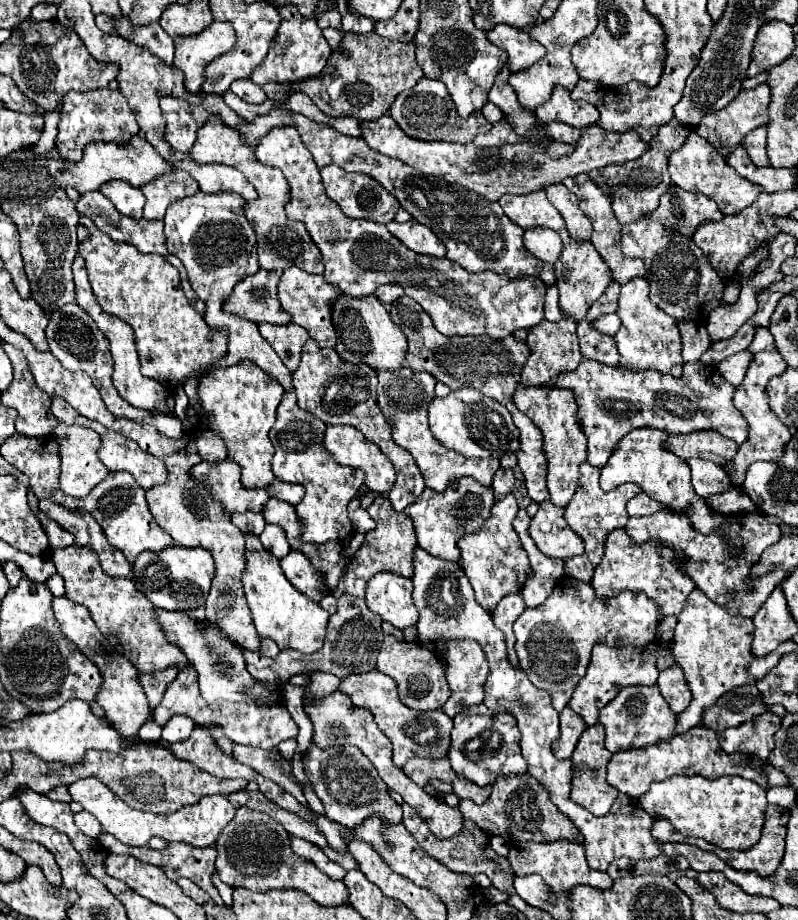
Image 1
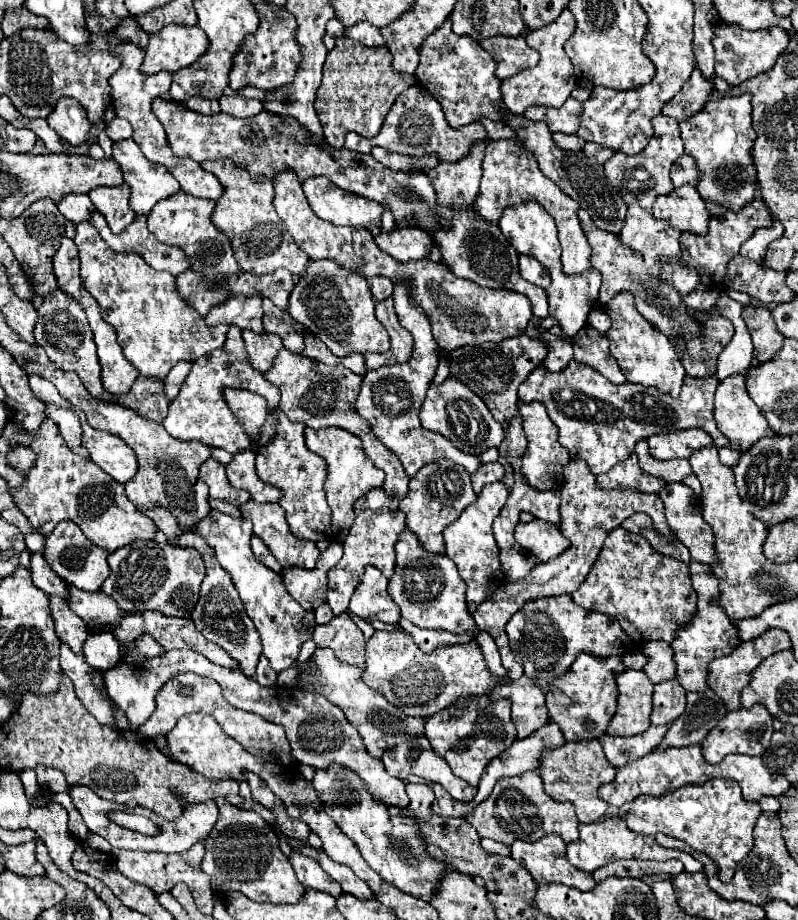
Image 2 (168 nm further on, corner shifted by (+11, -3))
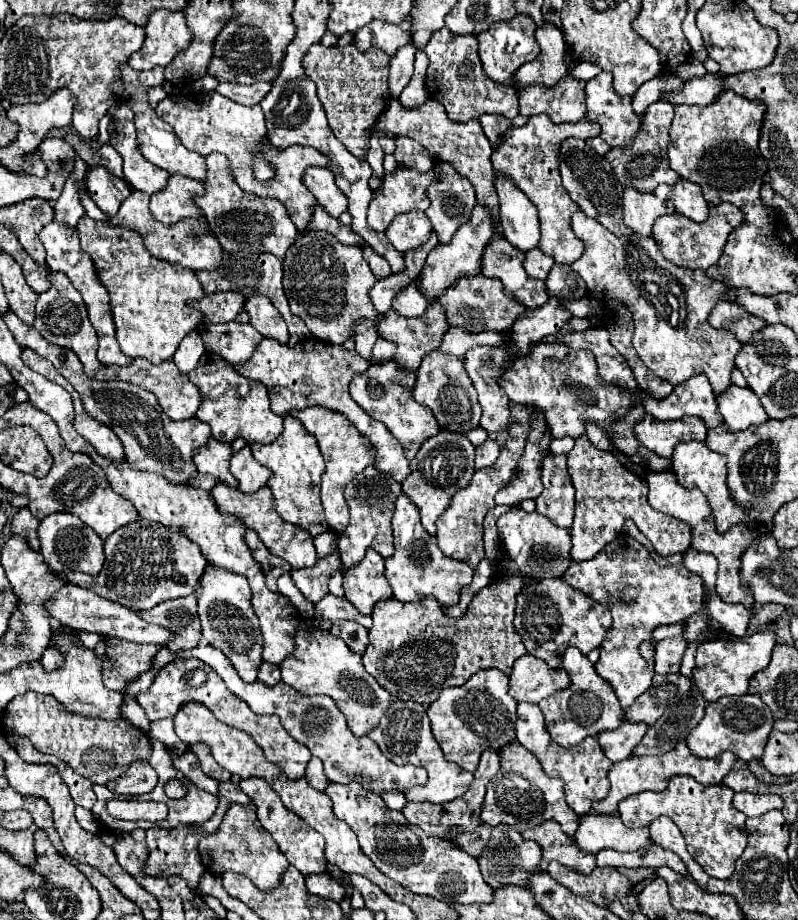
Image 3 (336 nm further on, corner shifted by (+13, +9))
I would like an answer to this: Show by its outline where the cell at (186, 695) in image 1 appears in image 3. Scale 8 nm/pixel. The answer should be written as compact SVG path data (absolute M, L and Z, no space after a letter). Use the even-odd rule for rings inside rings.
M177 659L177 661L169 663L169 665L165 665L159 671L159 675L155 677L151 689L137 695L137 703L143 707L143 711L145 711L149 721L173 717L179 711L179 707L183 707L185 703L191 703L191 701L203 703L219 721L223 721L223 723L227 723L227 725L231 725L235 729L241 729L249 737L253 737L253 741L263 749L265 759L275 763L275 765L279 765L289 779L297 779L297 777L305 775L305 765L311 759L309 749L305 745L297 743L283 729L283 725L281 725L277 715L257 715L257 713L253 713L247 707L247 703L243 703L237 695L233 695L225 687L223 679L209 665L205 665L199 659ZM197 673L203 673L203 677L197 679L195 677Z

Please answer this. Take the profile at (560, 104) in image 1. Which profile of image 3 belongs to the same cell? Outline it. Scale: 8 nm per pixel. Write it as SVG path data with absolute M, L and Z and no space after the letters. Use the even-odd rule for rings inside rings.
M571 75L559 81L553 89L545 87L527 87L518 93L519 115L531 117L545 113L553 123L575 123L585 115L585 83L575 81Z

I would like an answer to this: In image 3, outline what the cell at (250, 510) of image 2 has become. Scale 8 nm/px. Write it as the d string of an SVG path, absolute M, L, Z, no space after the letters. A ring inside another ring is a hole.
M217 483L215 489L211 491L217 507L225 513L233 513L237 517L241 517L245 521L245 525L253 531L257 531L257 535L261 537L261 541L265 543L265 547L291 563L293 569L301 569L301 567L313 567L313 563L317 561L317 555L315 555L315 545L313 545L313 539L311 535L307 535L307 531L299 531L299 527L291 527L291 523L279 519L277 511L275 511L275 503L273 503L273 495L271 495L271 489L265 485L261 487L259 491L247 495L239 489L231 489L227 487L225 483Z

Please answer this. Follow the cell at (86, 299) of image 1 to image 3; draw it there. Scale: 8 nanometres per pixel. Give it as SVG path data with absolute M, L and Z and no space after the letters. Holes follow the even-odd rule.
M49 223L47 227L41 229L39 233L41 237L41 243L47 251L47 261L49 261L49 267L53 271L61 271L65 273L71 283L75 285L75 289L81 291L83 295L83 301L87 305L87 311L89 311L89 319L91 319L91 325L95 327L97 331L97 337L99 337L99 351L97 351L97 359L103 363L103 365L131 365L133 359L123 355L119 351L119 345L117 345L117 339L115 339L115 325L113 325L113 317L111 317L111 311L109 311L109 295L107 295L107 289L99 283L97 275L95 275L95 267L93 267L93 261L89 259L87 253L83 253L83 249L79 247L79 235L75 231L75 227L65 227L63 223Z

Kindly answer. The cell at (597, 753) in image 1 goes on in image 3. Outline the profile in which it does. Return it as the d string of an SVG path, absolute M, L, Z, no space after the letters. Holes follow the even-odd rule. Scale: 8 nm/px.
M519 703L517 741L537 757L537 761L541 763L543 771L549 777L559 777L565 783L565 799L575 813L579 813L579 815L589 813L593 801L599 801L609 793L607 771L611 769L613 763L607 759L607 755L603 755L603 749L599 749L599 743L595 737L587 737L583 743L579 743L571 749L555 745L545 729L545 723L541 721L541 709L533 703Z

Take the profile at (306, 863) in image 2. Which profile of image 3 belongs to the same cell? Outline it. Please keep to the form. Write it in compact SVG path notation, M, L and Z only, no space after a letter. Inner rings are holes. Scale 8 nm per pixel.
M323 873L323 875L307 875L305 883L307 883L309 893L315 893L315 895L321 895L321 897L327 897L327 899L341 901L343 895L345 895L343 887L337 881L333 881L327 873Z

